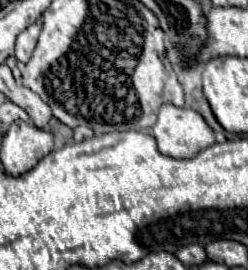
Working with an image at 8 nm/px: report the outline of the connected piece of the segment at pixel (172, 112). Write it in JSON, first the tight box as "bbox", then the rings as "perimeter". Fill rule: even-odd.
{"bbox":[153,104,215,160],"perimeter":[[[171,104],[161,106],[153,126],[153,136],[159,152],[177,160],[189,160],[215,144],[215,134],[201,114],[191,108],[177,108]]]}

